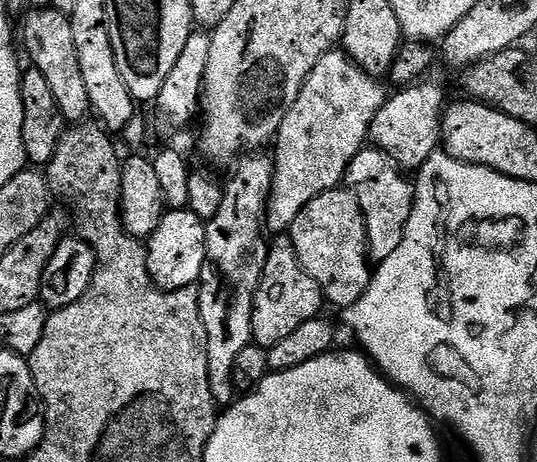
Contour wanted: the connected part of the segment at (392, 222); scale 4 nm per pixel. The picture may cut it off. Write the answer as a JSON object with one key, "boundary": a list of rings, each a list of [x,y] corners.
{"boundary":[[[365,149],[358,152],[354,161],[350,161],[346,187],[355,195],[364,214],[369,256],[376,261],[390,257],[390,253],[394,253],[394,249],[402,245],[406,225],[410,221],[410,213],[416,200],[413,180],[396,166],[396,162],[386,152]]]}

